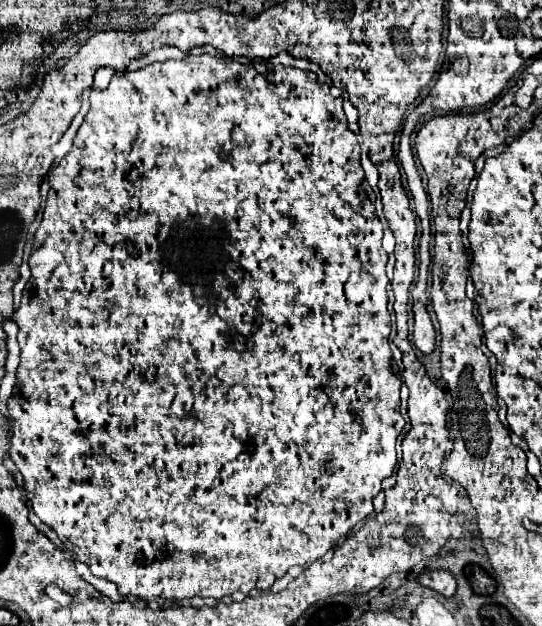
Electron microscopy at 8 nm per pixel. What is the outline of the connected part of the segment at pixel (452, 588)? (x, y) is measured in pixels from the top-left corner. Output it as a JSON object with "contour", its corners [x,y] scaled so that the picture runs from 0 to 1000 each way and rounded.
{"contour":[[[797,911],[797,914],[782,914],[771,920],[771,930],[786,939],[797,939],[804,946],[812,946],[815,952],[830,955],[841,946],[841,927],[827,911]]]}

